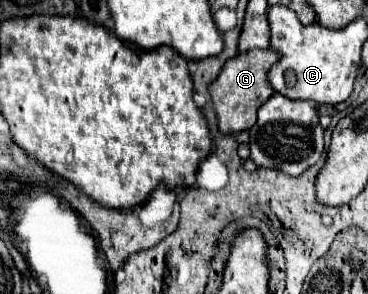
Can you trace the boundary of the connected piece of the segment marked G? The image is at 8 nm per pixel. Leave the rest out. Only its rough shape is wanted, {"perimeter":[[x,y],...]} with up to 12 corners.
{"perimeter":[[272,49],[230,59],[208,93],[224,135],[248,131],[272,95]]}

